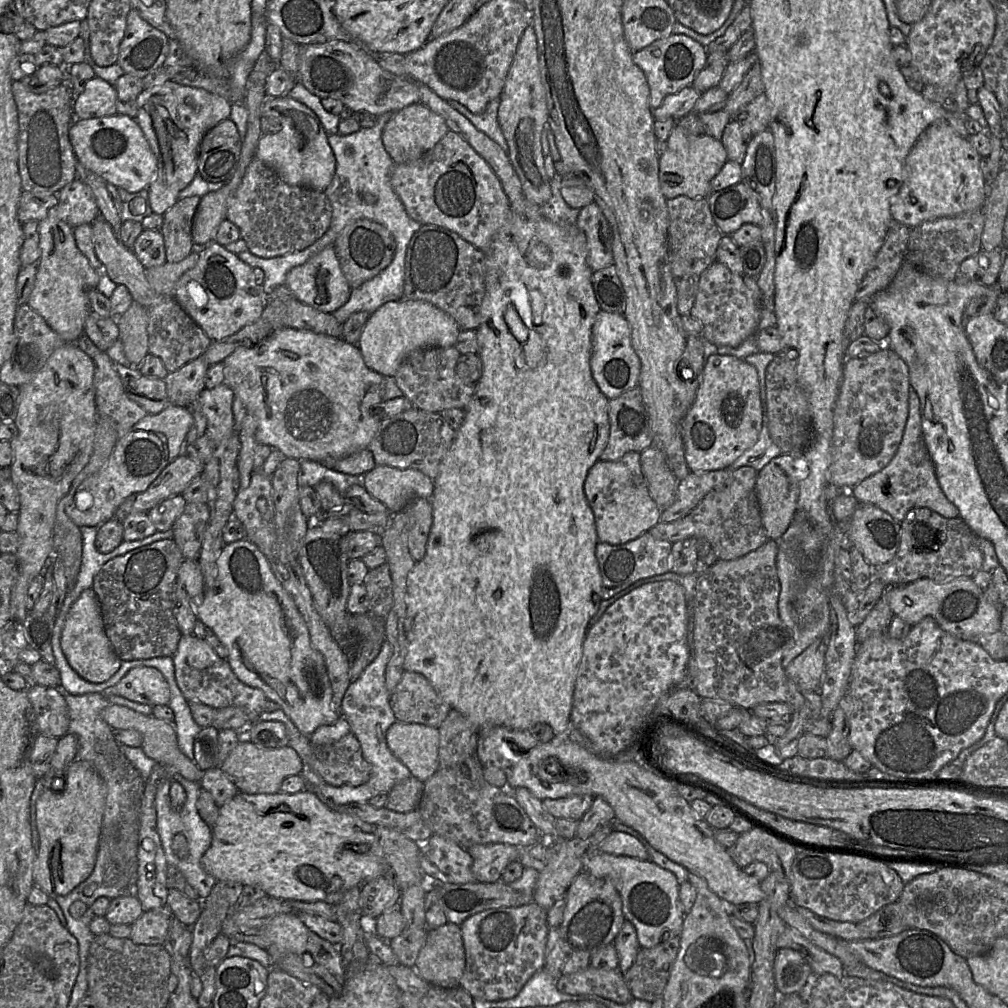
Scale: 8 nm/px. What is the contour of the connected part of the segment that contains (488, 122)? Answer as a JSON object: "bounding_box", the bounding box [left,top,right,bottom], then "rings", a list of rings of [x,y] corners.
{"bounding_box":[448,97,507,152],"rings":[[[499,97],[490,101],[485,110],[479,114],[472,113],[464,105],[455,100],[448,102],[455,110],[465,116],[478,130],[485,133],[507,152],[507,142],[498,123]]]}

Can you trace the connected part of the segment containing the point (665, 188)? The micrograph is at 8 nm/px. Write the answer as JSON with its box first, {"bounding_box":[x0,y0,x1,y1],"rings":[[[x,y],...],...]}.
{"bounding_box":[659,124,728,198],"rings":[[[676,124],[666,142],[667,147],[659,156],[659,182],[664,197],[707,198],[711,180],[728,160],[722,141],[706,134],[692,133]]]}

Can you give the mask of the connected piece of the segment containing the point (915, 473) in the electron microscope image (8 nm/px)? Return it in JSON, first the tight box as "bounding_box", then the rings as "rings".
{"bounding_box":[849,386,959,523],"rings":[[[911,386],[908,419],[896,454],[885,468],[864,479],[849,491],[860,503],[879,507],[898,523],[905,519],[909,510],[915,508],[928,508],[945,518],[959,517],[957,507],[946,498],[937,480],[935,467],[923,438],[920,400]]]}

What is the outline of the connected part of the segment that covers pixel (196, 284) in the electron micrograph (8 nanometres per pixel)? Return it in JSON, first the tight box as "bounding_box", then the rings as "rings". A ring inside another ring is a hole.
{"bounding_box":[174,241,266,342],"rings":[[[215,241],[200,253],[196,265],[181,276],[174,298],[213,342],[255,322],[266,305],[261,286],[252,282],[252,267]]]}

